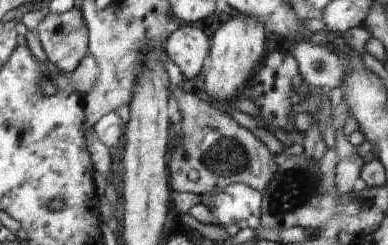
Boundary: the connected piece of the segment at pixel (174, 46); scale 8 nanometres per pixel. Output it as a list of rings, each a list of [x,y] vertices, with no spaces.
[[[181,25],[167,38],[165,45],[166,56],[179,67],[184,79],[199,75],[209,50],[210,39],[205,32],[190,25]]]

